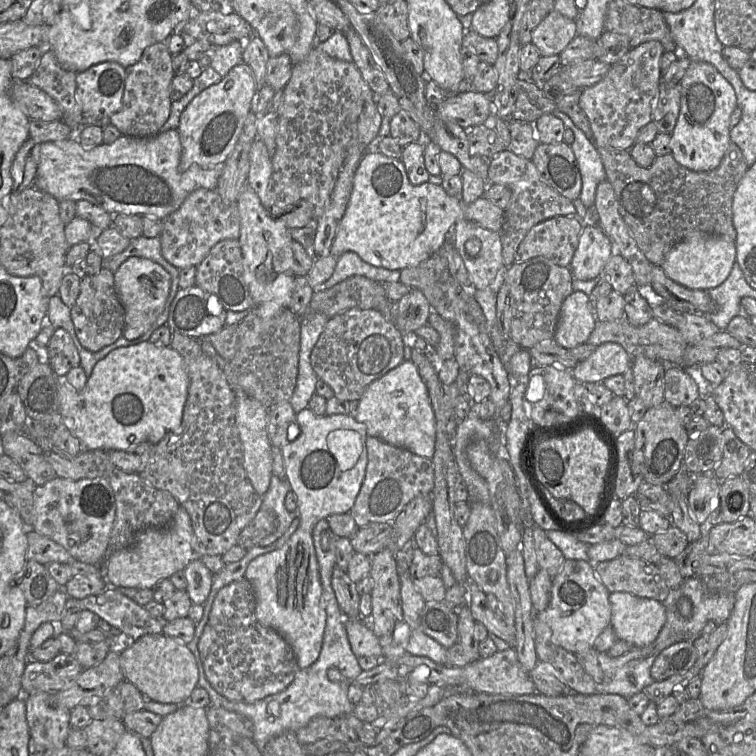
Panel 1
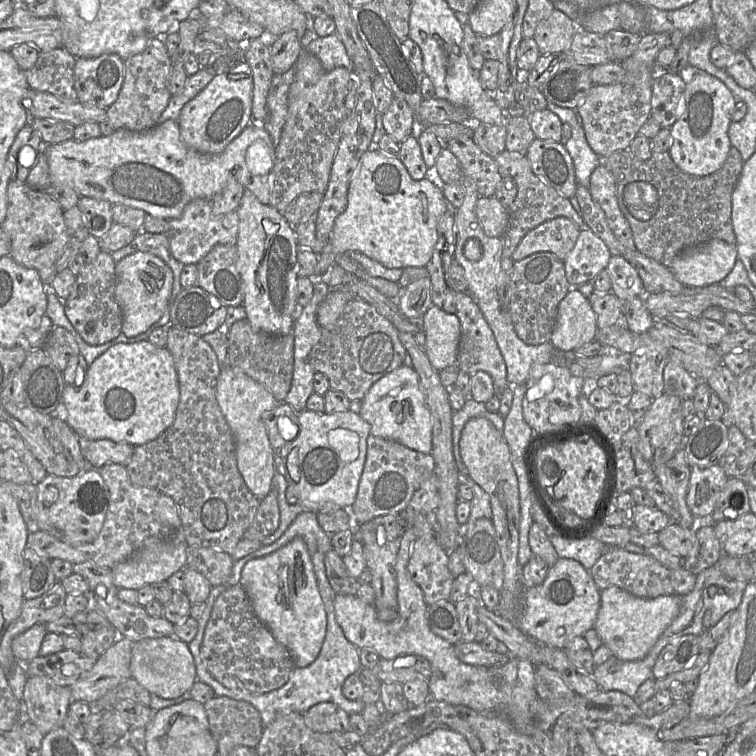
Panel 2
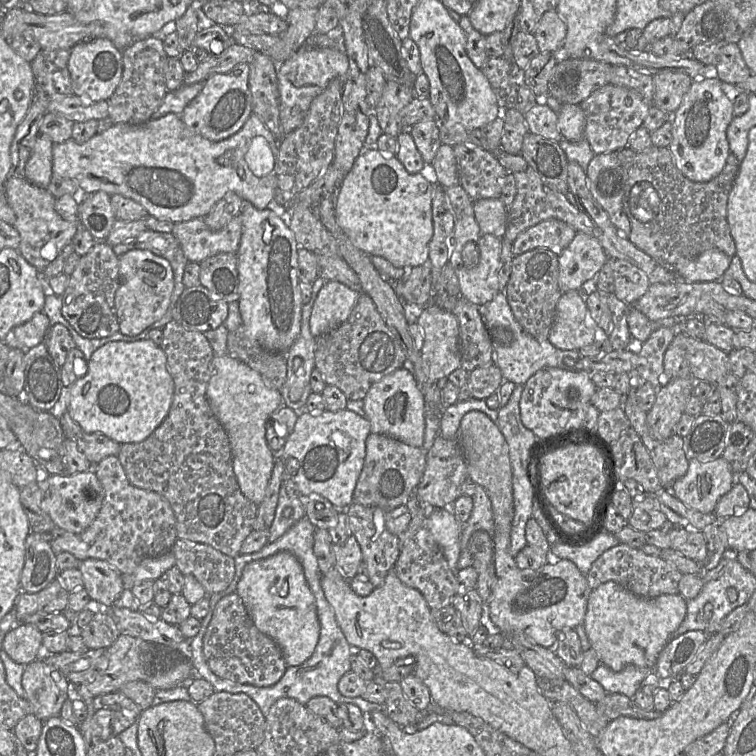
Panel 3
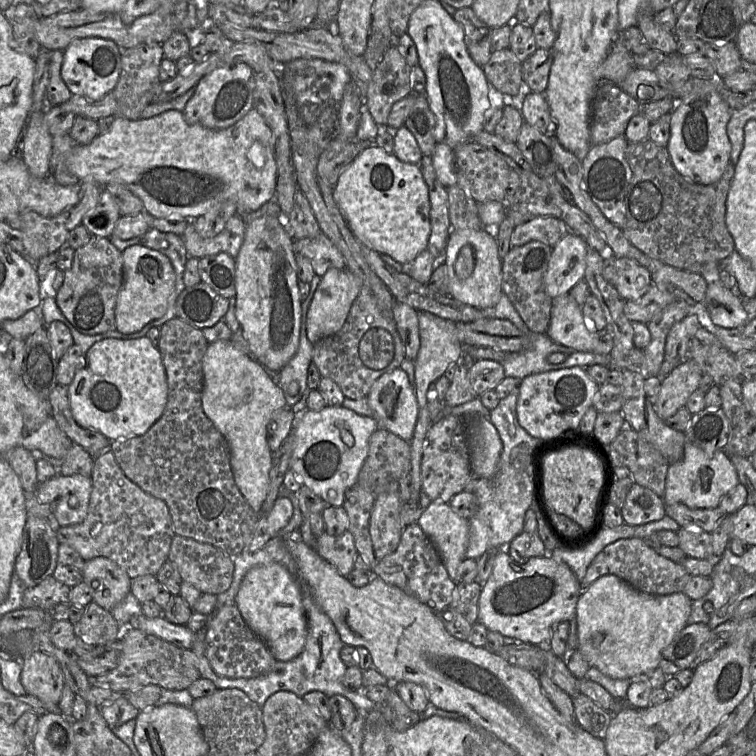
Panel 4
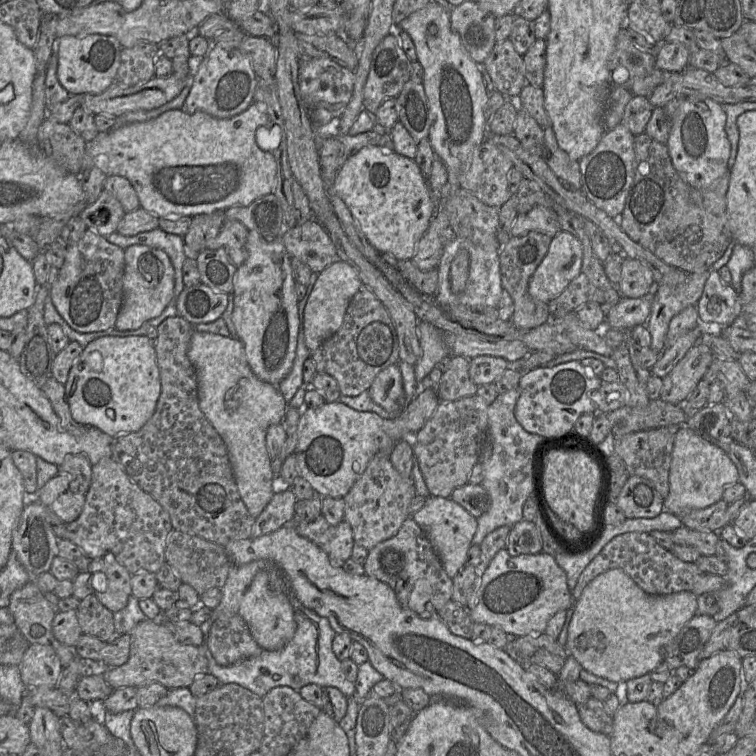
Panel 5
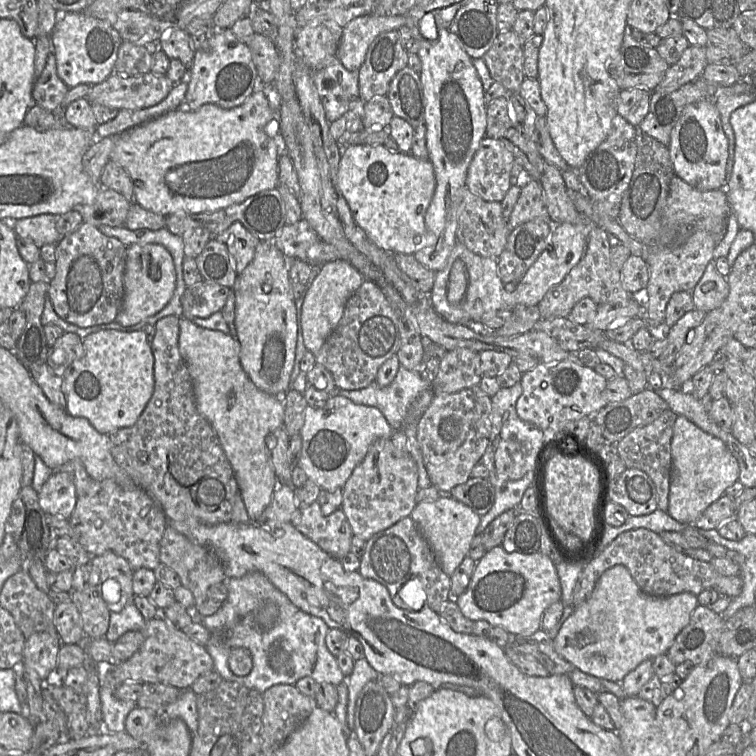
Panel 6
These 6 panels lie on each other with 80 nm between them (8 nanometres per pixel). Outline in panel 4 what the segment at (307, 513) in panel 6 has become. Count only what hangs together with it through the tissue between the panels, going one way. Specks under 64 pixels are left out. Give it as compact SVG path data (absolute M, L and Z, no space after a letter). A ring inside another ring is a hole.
M346 530L339 536L333 536L324 531L317 540L318 553L330 562L343 576L354 569L356 550L353 534Z

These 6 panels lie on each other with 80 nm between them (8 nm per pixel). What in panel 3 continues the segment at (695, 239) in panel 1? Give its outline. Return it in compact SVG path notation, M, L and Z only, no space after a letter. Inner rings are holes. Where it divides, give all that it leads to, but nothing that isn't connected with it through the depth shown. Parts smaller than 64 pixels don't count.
M710 249L686 267L678 269L676 274L680 280L688 283L720 282L731 263L731 258L717 249Z

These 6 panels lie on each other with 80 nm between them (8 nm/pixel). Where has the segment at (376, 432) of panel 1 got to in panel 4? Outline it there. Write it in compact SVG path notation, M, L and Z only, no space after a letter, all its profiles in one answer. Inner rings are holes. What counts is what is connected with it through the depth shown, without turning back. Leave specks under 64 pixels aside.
M396 368L379 377L367 395L379 428L411 442L419 414L416 393L407 373Z

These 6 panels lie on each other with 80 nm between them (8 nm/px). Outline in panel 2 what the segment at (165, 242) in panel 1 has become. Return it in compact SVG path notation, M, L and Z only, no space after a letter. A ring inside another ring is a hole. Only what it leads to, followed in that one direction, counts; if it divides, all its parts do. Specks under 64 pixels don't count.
M194 199L185 206L180 217L168 220L166 234L169 239L170 252L184 265L197 264L216 244L236 245L238 225L237 210L223 215L214 215L211 200Z

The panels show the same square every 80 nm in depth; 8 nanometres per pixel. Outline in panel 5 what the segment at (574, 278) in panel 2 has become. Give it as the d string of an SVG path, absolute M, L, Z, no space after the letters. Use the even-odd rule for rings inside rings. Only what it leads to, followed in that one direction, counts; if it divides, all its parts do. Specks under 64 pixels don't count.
M561 230L552 238L548 252L529 280L531 297L544 303L557 298L581 273L582 259L579 240Z

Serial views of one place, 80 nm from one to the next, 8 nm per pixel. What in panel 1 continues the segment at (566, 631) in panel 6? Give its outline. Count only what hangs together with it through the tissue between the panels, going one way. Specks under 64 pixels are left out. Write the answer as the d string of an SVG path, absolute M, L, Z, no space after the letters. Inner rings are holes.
M627 592L609 595L611 605L610 626L618 640L643 648L658 637L666 623L666 609L662 602L642 598Z

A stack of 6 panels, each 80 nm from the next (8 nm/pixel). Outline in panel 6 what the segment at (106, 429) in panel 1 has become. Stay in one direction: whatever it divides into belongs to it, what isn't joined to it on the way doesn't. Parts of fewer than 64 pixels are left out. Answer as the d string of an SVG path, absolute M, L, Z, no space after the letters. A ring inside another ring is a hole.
M104 329L87 335L83 345L83 356L62 377L66 411L86 418L102 434L133 426L154 392L154 356L145 331Z

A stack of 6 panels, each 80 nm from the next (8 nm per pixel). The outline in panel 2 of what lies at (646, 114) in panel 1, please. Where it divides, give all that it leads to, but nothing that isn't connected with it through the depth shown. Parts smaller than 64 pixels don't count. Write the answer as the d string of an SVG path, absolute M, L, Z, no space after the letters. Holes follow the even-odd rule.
M647 33L641 36L636 51L622 62L625 77L611 85L593 86L575 109L592 150L601 158L627 150L640 128L651 115L653 71L661 49L671 45L670 34Z

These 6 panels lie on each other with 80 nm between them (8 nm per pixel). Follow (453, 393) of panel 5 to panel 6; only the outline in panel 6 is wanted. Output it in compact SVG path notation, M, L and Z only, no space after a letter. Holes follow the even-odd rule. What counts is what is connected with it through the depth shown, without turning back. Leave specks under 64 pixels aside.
M467 348L446 351L433 378L434 394L453 394L479 385L479 353Z

